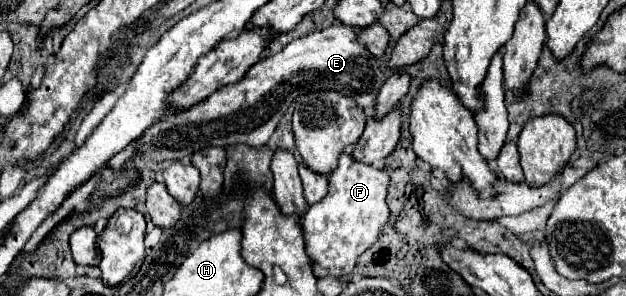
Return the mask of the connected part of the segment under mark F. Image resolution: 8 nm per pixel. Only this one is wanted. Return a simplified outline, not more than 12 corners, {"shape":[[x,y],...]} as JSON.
{"shape":[[341,154],[303,168],[317,278],[351,274],[389,220],[387,172]]}

